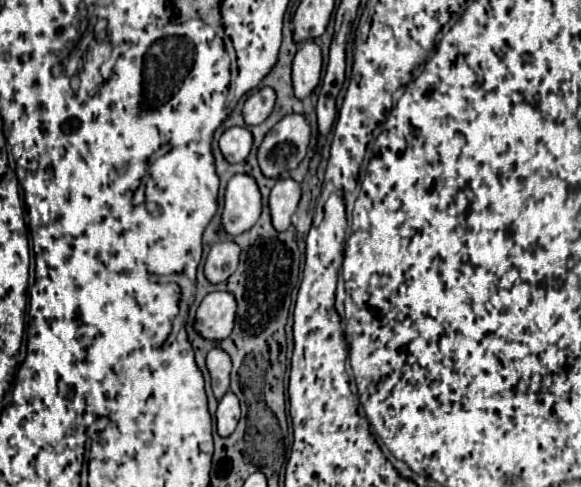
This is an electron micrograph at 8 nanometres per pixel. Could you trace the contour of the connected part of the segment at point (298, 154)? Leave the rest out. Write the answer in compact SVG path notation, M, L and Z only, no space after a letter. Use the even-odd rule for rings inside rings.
M285 115L279 123L273 125L257 149L257 163L261 173L275 179L287 171L297 169L307 153L309 137L311 129L303 115Z

